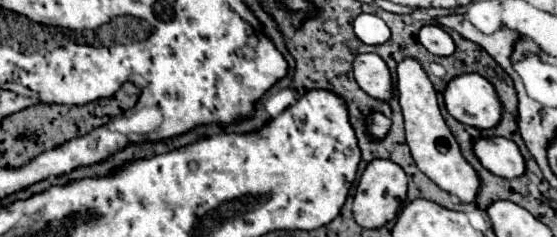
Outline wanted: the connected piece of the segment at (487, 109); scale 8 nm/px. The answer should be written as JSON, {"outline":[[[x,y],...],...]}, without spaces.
{"outline":[[[478,74],[452,78],[444,90],[444,104],[452,118],[476,128],[494,128],[502,114],[494,86]]]}

